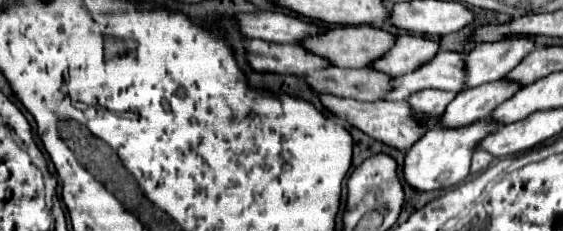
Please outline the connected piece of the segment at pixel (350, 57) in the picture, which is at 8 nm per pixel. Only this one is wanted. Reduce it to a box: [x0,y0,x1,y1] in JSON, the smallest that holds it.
[301,26,397,68]

